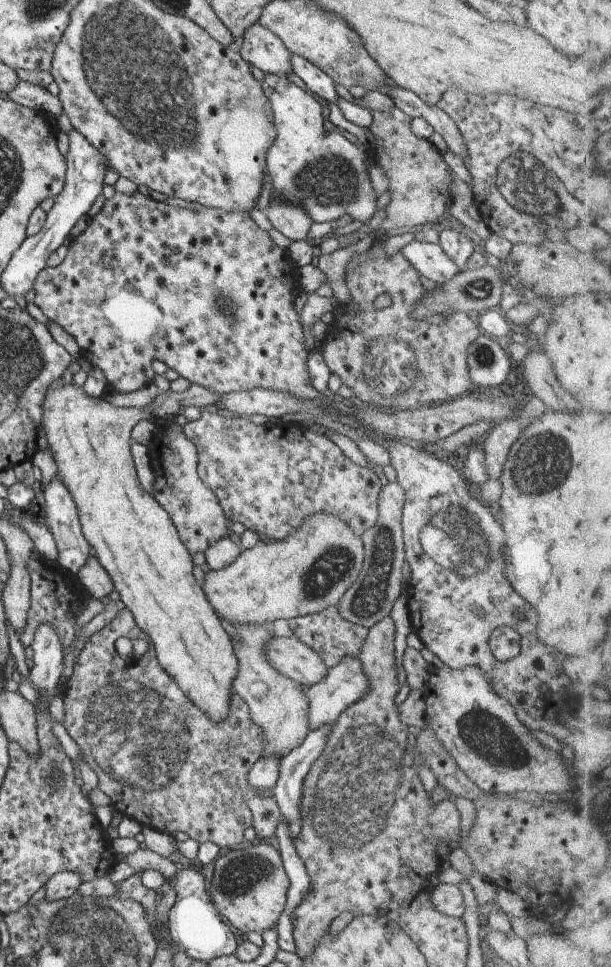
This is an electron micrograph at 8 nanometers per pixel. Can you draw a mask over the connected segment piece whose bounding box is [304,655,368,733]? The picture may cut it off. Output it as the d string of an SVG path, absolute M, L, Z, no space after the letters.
M345 655L335 666L327 669L325 676L319 682L315 681L305 688L305 700L308 702L307 733L334 723L345 708L355 703L358 698L364 697L367 691L368 682L360 661L358 658Z

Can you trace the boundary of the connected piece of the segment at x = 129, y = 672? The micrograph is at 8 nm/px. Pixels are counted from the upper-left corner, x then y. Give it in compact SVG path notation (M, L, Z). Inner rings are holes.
M125 607L117 612L110 623L100 628L99 631L94 632L83 644L83 648L79 652L77 658L77 665L71 672L71 676L63 687L62 692L64 698L63 703L63 722L62 726L67 734L73 740L73 744L81 750L81 756L84 756L89 768L96 773L97 785L96 787L109 797L111 805L120 813L122 817L129 817L129 820L136 821L139 828L149 827L156 831L167 832L173 834L174 832L184 832L188 838L192 838L195 842L204 843L212 842L219 848L229 848L235 844L244 844L244 830L252 826L252 816L250 810L247 808L246 802L243 801L241 790L246 786L246 774L248 770L254 765L254 762L262 756L264 752L264 740L260 738L262 732L261 727L258 727L250 719L248 706L245 704L235 692L230 695L230 703L228 710L228 717L225 722L214 723L209 720L204 712L201 712L186 696L185 693L174 683L174 680L159 666L156 656L154 655L154 648L148 639L148 636L135 624L132 614ZM120 636L129 638L131 642L139 638L147 643L147 650L138 658L129 657L123 668L114 667L111 659L117 655L113 643Z

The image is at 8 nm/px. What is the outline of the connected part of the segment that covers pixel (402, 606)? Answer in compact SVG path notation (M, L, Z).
M408 585L400 586L400 593L397 595L393 606L391 607L388 616L393 621L395 632L393 634L393 657L395 667L399 667L402 664L402 656L406 649L405 638L407 634L413 632L412 626L409 620L409 609L407 608L407 590Z

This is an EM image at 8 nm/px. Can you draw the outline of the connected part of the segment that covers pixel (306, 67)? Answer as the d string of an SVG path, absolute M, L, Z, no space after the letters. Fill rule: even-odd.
M290 54L290 65L293 74L299 76L311 91L311 94L321 98L321 100L335 103L337 94L333 88L335 88L336 84L324 72L321 72L319 68L314 67L299 55Z

